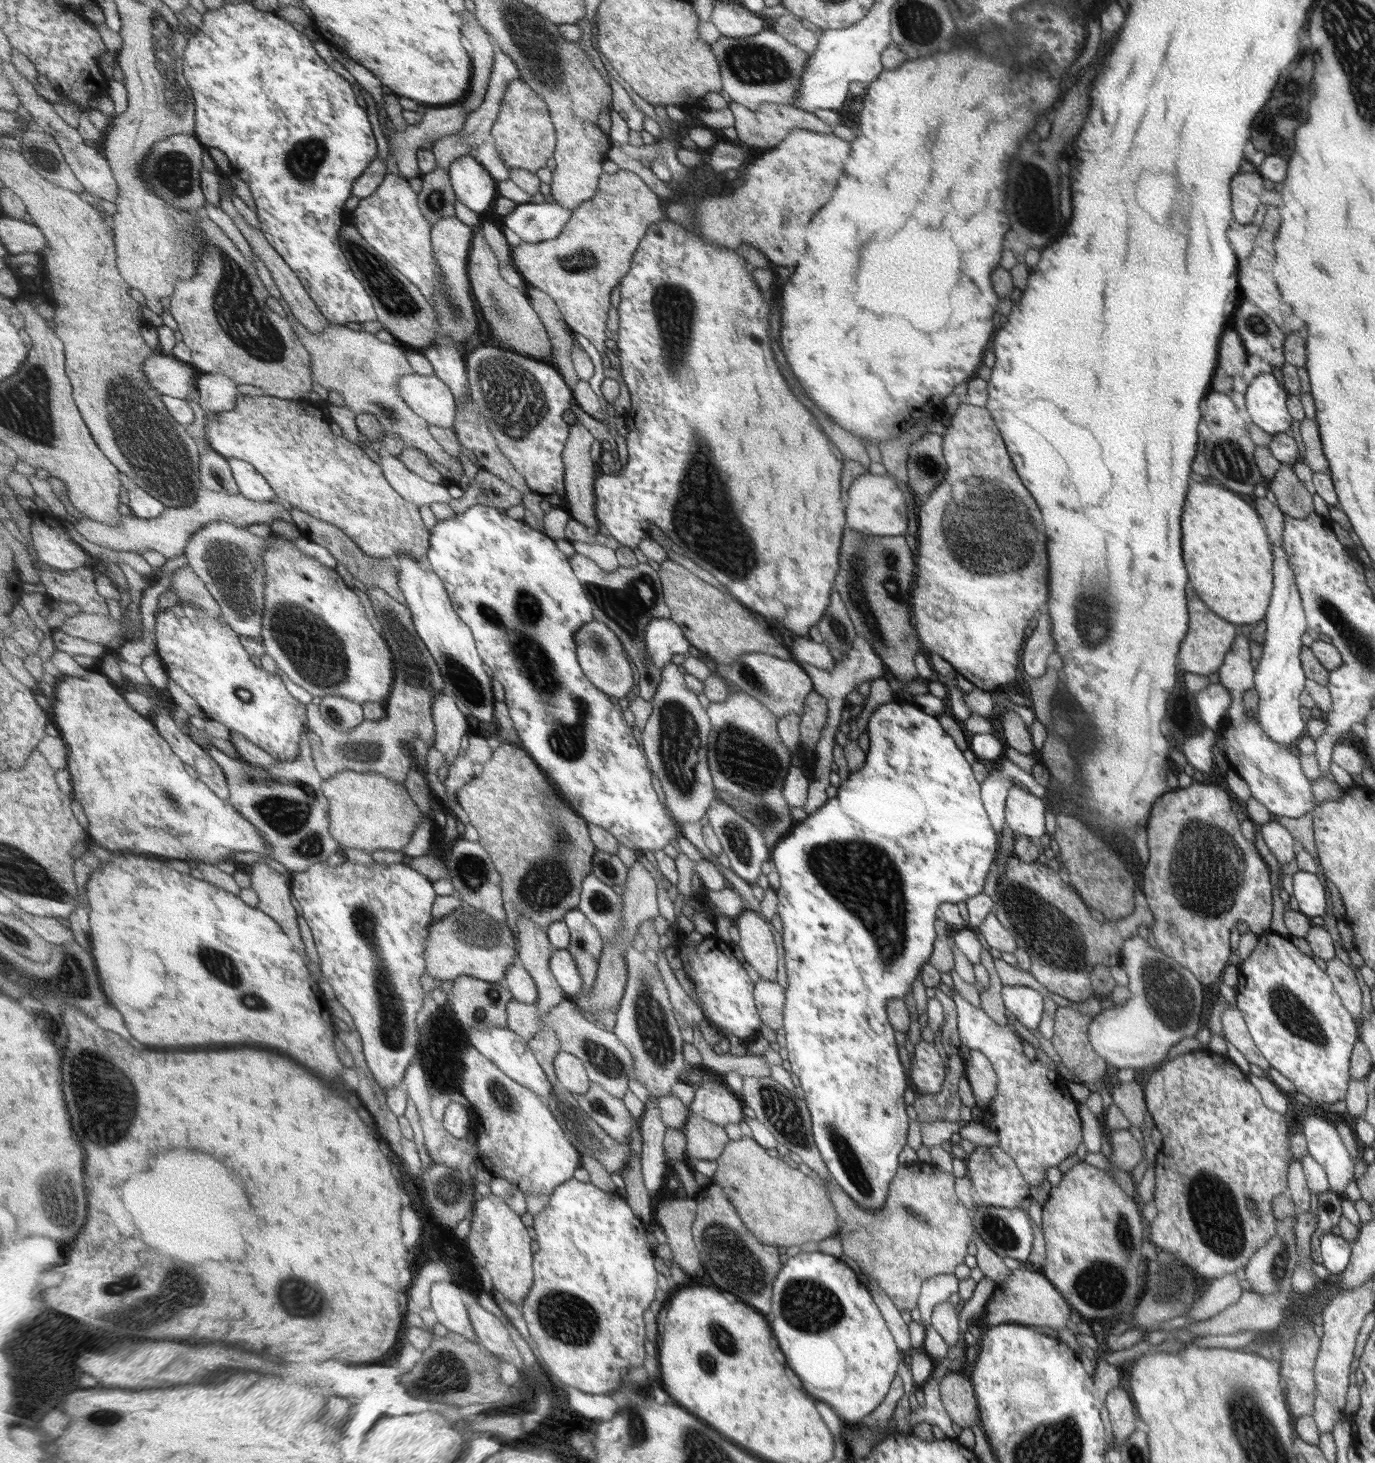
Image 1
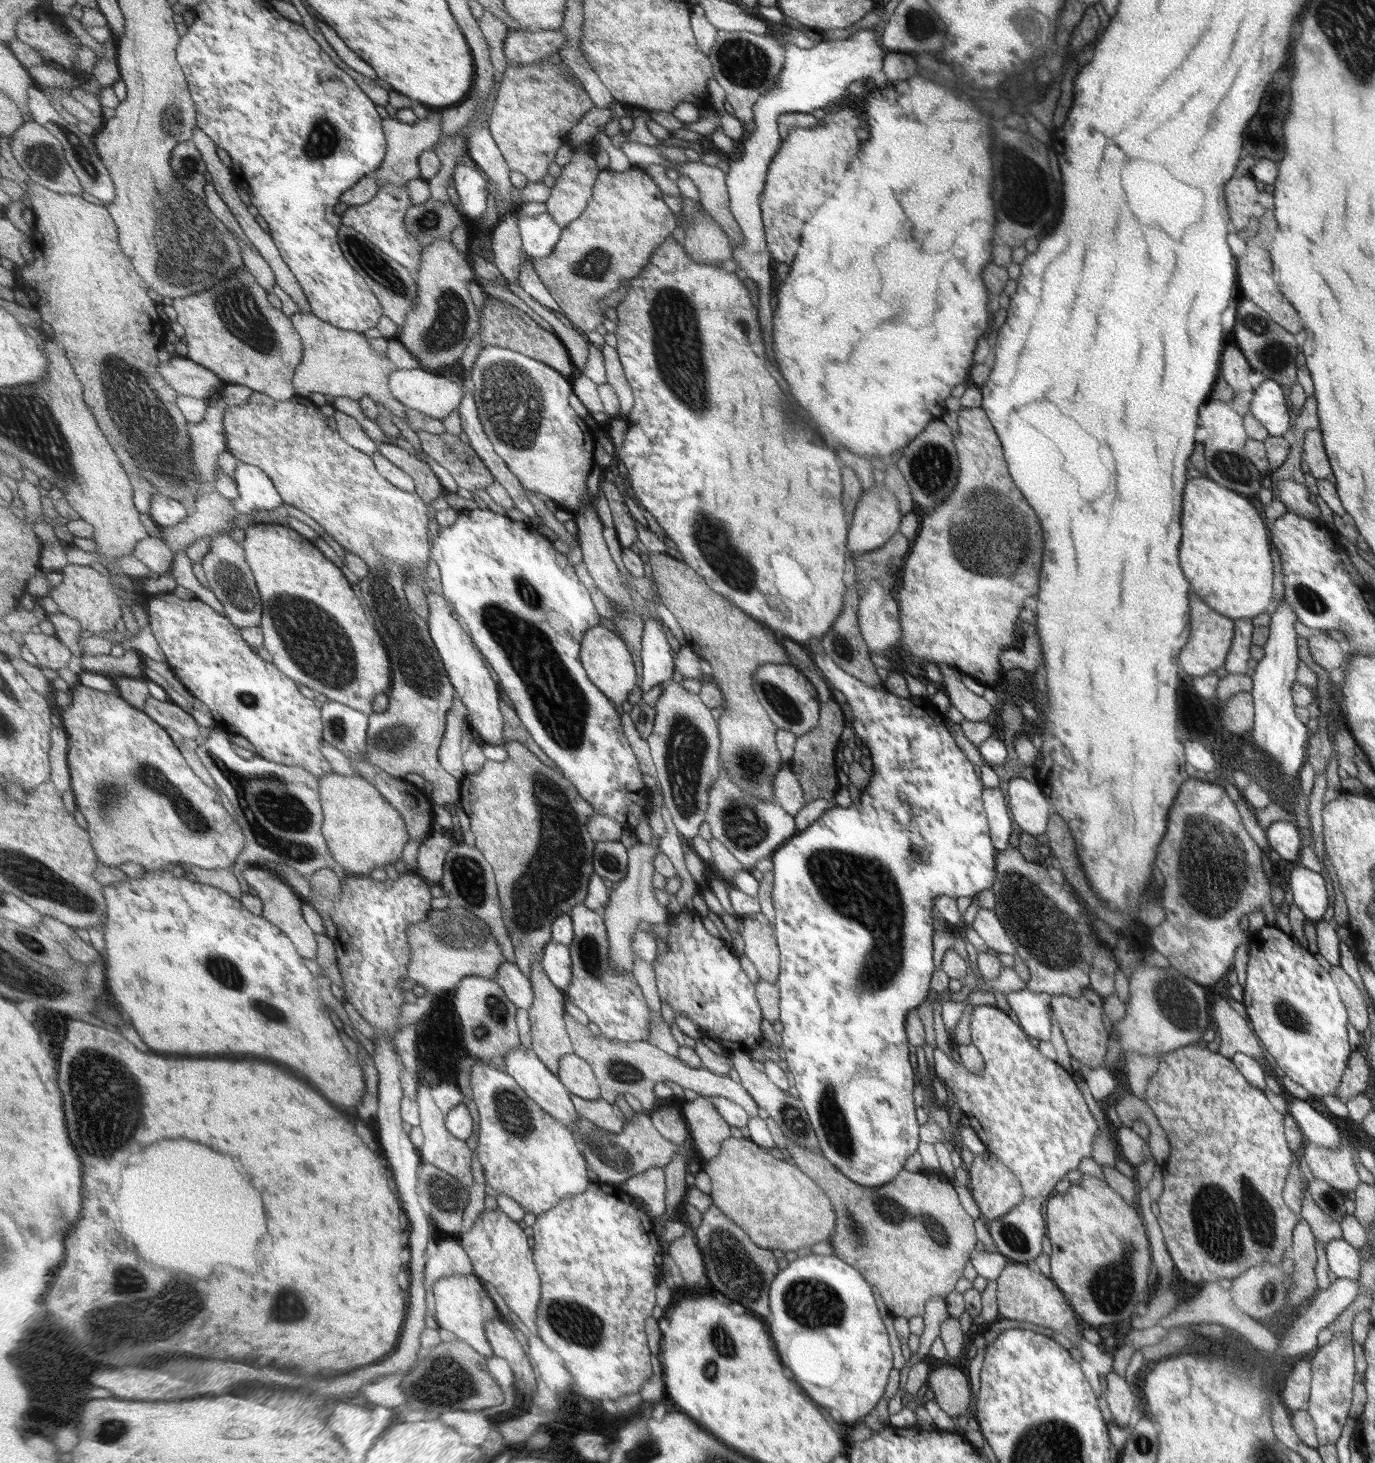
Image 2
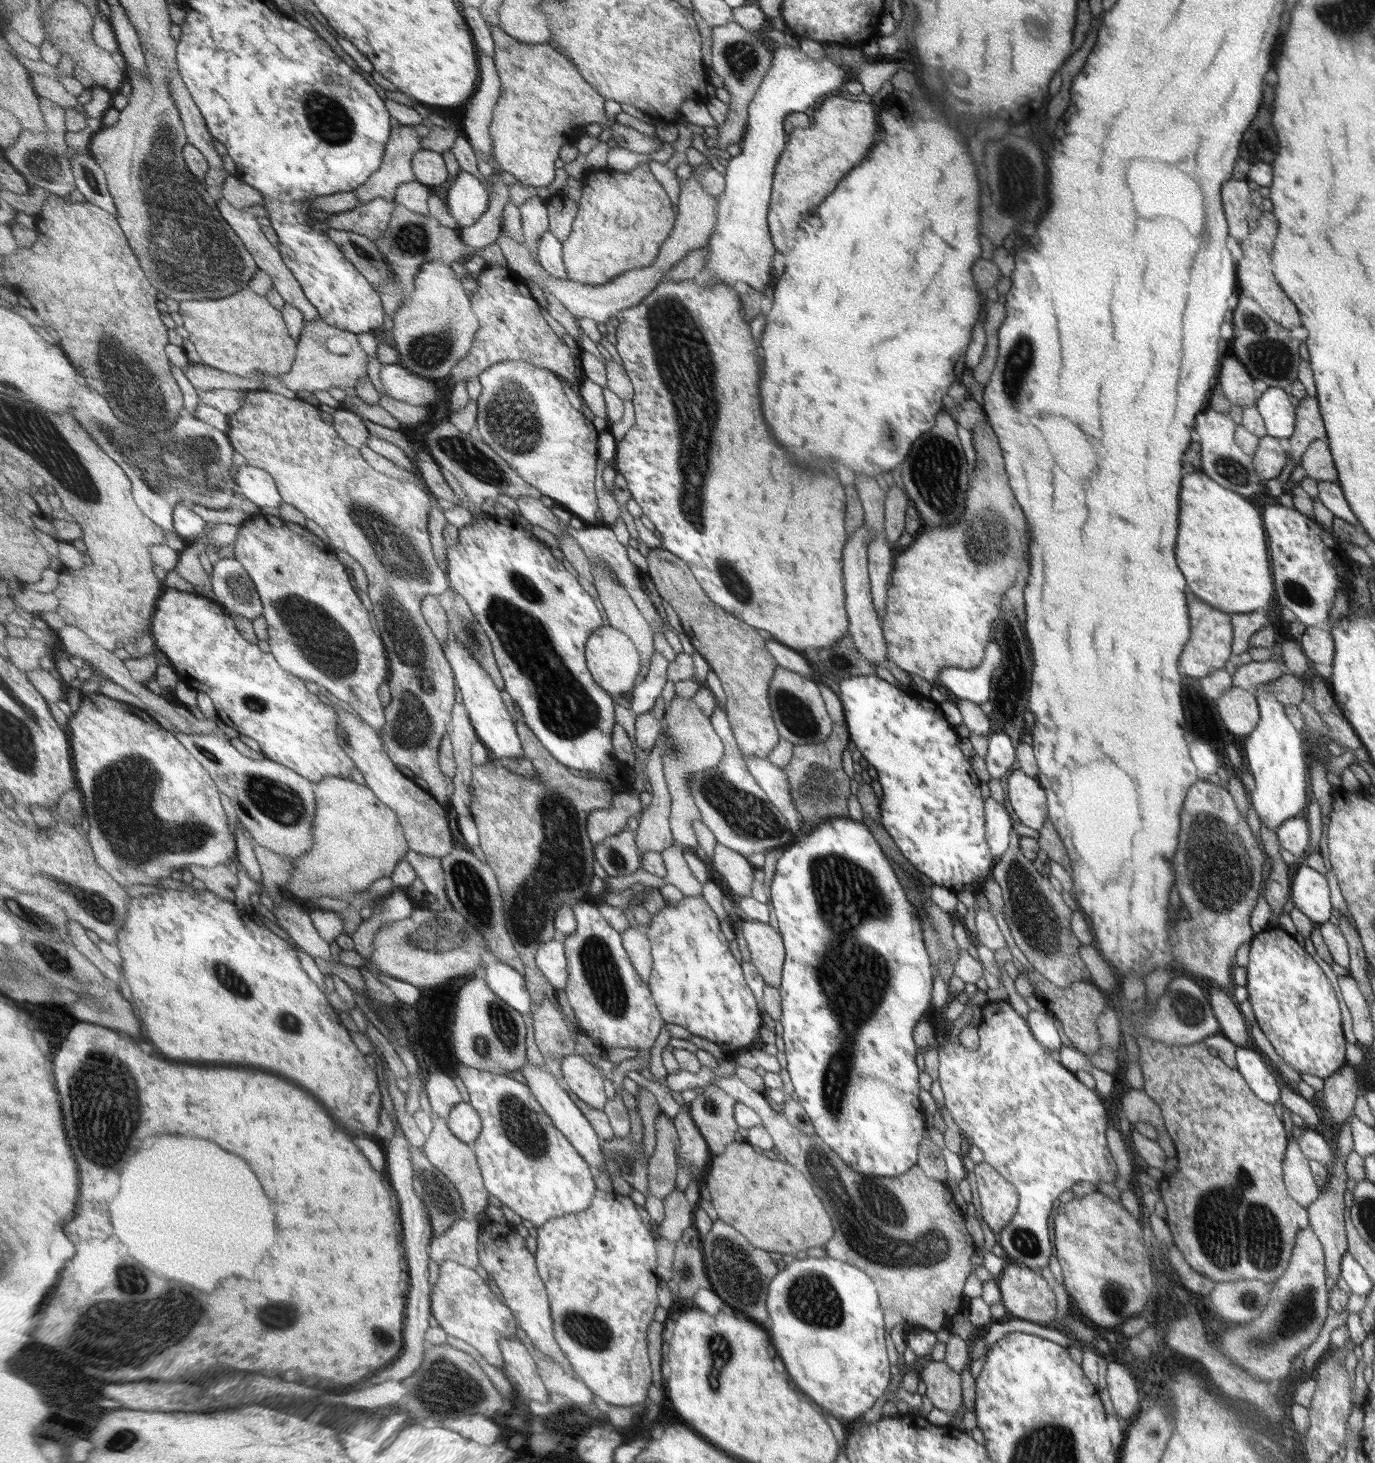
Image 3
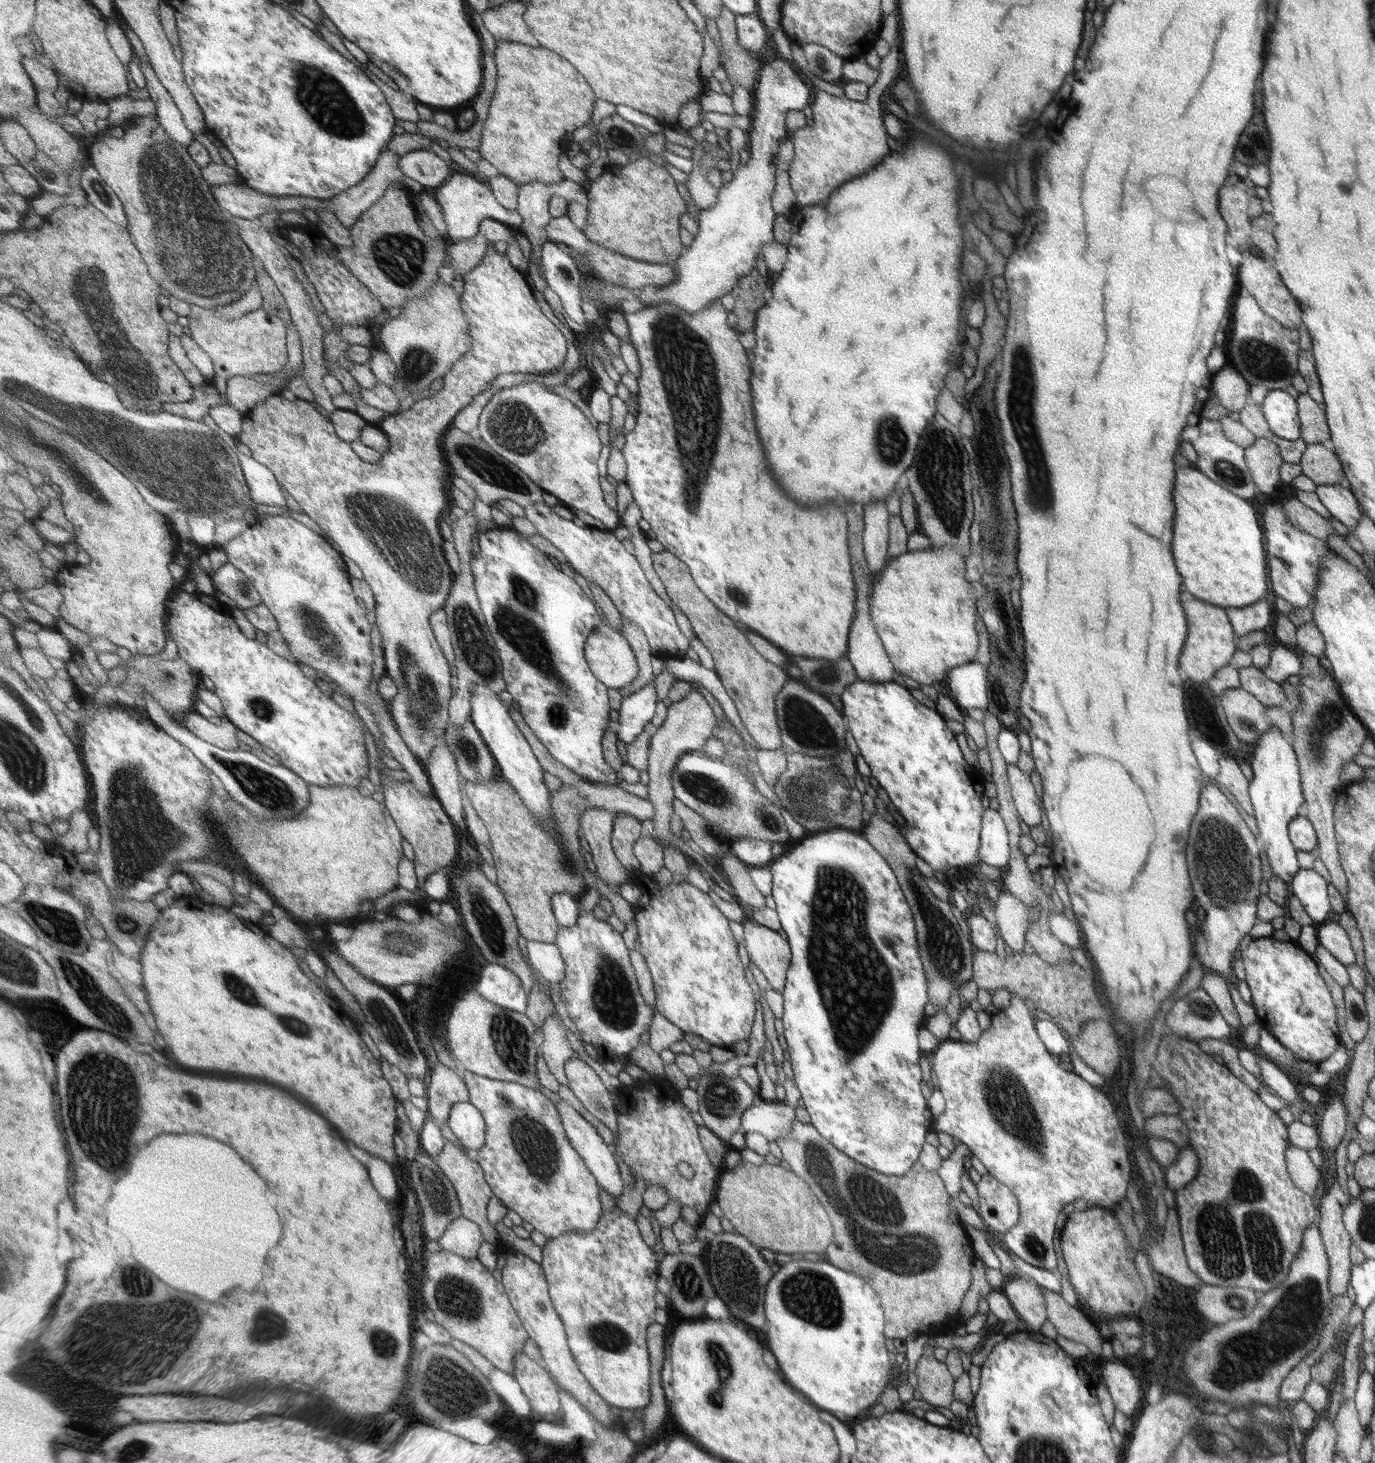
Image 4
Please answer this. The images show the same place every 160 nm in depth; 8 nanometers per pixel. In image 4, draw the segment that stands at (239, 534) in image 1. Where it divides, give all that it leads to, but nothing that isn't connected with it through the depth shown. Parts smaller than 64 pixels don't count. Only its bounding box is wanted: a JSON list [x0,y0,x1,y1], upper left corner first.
[211,560,262,609]

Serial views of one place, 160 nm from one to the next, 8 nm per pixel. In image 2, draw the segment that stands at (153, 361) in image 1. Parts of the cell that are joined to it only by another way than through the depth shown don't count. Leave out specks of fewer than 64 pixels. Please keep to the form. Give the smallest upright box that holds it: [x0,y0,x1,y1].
[158,356,227,400]

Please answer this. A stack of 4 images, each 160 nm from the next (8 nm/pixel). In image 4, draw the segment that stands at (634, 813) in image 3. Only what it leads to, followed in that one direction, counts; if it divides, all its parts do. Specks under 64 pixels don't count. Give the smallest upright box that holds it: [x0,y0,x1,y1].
[581,809,633,886]

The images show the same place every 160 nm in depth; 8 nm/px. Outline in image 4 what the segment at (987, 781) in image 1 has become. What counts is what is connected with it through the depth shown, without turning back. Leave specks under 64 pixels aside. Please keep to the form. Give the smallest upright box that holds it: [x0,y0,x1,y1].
[979,810,1009,868]

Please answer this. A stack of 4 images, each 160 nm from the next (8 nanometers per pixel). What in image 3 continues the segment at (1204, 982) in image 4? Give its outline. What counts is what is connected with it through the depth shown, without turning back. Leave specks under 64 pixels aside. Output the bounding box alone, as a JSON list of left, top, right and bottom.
[1211,988,1247,1047]

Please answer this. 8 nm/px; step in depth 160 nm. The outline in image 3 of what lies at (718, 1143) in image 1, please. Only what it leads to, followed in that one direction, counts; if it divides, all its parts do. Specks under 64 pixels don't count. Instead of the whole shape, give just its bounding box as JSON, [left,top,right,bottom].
[689,1085,739,1156]

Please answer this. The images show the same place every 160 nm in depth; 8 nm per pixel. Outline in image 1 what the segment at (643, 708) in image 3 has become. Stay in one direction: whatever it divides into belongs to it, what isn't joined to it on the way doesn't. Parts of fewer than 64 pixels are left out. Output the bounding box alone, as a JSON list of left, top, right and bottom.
[645,618,691,670]

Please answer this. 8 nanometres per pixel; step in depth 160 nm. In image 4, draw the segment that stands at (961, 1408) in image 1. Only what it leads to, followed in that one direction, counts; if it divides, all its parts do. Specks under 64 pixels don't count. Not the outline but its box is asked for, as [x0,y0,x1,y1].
[916,1354,953,1411]

